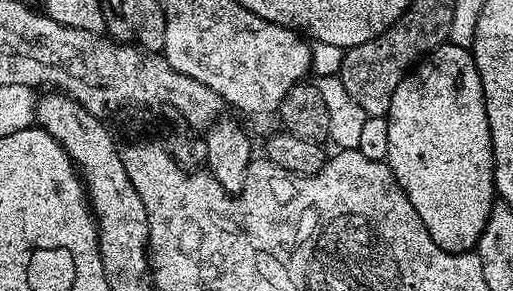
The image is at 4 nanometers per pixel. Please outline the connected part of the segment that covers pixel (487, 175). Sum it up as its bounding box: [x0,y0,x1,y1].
[386,42,497,255]

